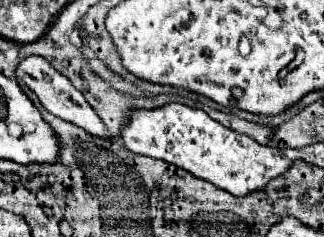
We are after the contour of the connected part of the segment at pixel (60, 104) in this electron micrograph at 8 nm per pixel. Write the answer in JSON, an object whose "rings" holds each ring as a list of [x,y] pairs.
{"rings":[[[30,56],[30,58],[26,58],[26,60],[20,62],[20,66],[18,66],[18,70],[16,70],[16,76],[18,76],[30,90],[36,92],[36,96],[40,98],[40,104],[42,104],[48,112],[52,112],[54,116],[58,116],[58,118],[62,118],[62,120],[66,120],[66,122],[72,122],[72,124],[84,128],[84,130],[86,130],[88,134],[92,134],[92,136],[108,138],[108,130],[106,130],[104,122],[98,118],[98,114],[96,114],[96,112],[92,110],[92,106],[86,102],[84,94],[80,94],[80,92],[74,88],[74,84],[72,84],[66,76],[62,76],[60,72],[56,72],[56,70],[50,66],[50,62],[46,62],[44,58],[38,58],[38,56]]]}

